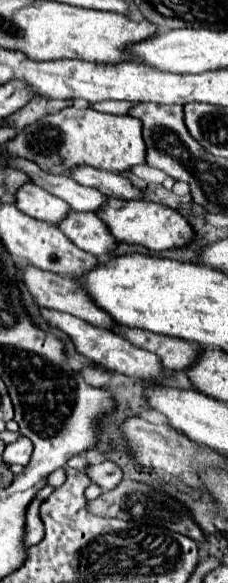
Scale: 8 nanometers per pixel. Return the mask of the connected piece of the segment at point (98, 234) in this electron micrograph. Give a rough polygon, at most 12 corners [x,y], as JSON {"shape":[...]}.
{"shape":[[70,212],[60,230],[84,252],[110,256],[116,240],[92,212]]}

